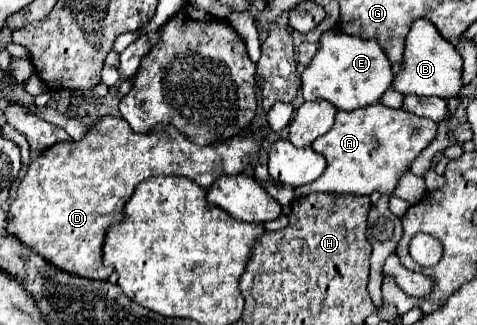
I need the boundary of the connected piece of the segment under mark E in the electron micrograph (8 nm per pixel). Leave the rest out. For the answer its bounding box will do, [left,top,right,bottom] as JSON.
[301,33,395,111]

